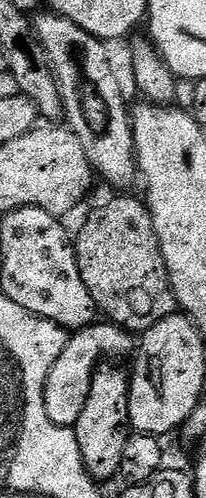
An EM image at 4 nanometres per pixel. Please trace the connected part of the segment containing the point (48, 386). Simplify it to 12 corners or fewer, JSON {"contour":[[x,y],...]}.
{"contour":[[106,320],[74,331],[45,384],[45,412],[74,428],[104,360],[132,331]]}

